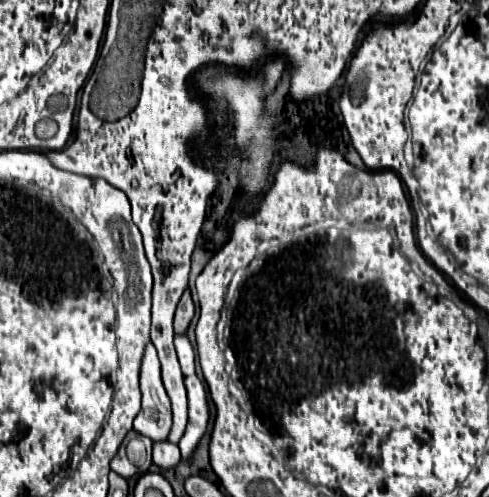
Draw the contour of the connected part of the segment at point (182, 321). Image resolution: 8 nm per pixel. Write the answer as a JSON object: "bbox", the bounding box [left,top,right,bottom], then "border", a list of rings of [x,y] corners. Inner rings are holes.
{"bbox":[175,290,195,332],"border":[[[185,290],[181,300],[179,300],[177,312],[175,312],[175,332],[185,332],[193,314],[195,314],[195,306],[193,306],[193,300],[191,300],[191,292]]]}

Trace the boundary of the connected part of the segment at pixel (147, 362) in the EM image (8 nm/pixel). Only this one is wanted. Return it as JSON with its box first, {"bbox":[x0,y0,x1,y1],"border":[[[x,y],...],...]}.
{"bbox":[133,342,171,442],"border":[[[151,342],[145,346],[139,384],[141,384],[143,402],[141,402],[141,412],[133,422],[133,430],[139,432],[141,436],[151,438],[153,442],[165,440],[171,428],[171,404],[161,382],[157,350],[153,348]]]}

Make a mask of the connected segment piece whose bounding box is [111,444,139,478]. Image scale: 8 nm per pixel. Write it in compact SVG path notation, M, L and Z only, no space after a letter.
M122 444L121 448L119 448L119 452L117 452L117 456L115 456L113 460L111 460L111 470L115 470L115 472L119 472L121 476L129 478L129 476L137 474L139 470L135 464L131 464L131 462L127 460L126 451L127 451L127 445L124 446L124 444Z

